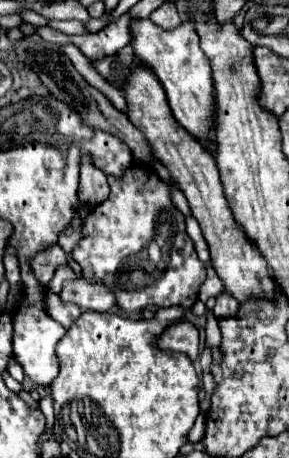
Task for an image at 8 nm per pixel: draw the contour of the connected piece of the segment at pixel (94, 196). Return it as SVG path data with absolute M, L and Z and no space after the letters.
M82 155L80 163L80 207L86 203L98 205L104 197L108 197L110 187L104 171L100 171L90 155Z

